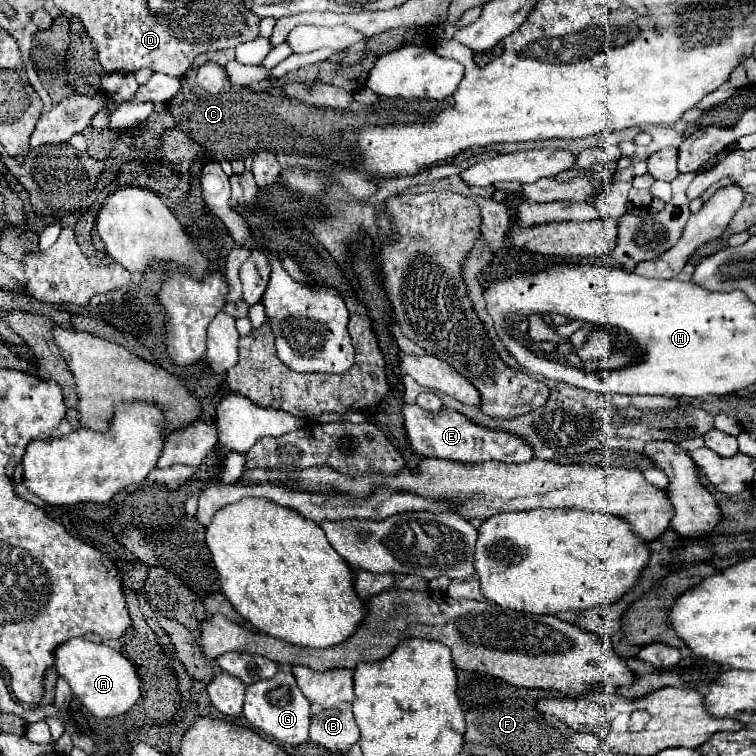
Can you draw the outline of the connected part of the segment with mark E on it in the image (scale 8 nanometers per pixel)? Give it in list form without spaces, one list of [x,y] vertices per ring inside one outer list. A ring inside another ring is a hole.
[[[414,403],[414,405],[404,405],[402,415],[404,415],[406,439],[412,451],[418,455],[436,457],[436,459],[454,459],[462,463],[480,463],[488,459],[522,463],[534,459],[530,443],[526,443],[526,439],[520,439],[520,435],[506,435],[506,431],[490,431],[488,427],[478,427],[478,423],[470,423],[466,415],[454,409],[444,407],[436,413],[428,413]]]

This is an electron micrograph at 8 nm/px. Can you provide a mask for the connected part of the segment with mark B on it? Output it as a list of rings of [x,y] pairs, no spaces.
[[[292,667],[292,673],[302,689],[302,693],[308,697],[312,703],[310,713],[312,713],[312,723],[310,723],[310,741],[318,743],[330,751],[346,753],[358,739],[360,731],[356,725],[356,719],[352,715],[352,671],[350,669],[330,669],[326,673],[318,673],[308,667]]]

